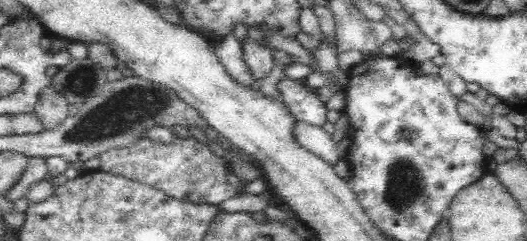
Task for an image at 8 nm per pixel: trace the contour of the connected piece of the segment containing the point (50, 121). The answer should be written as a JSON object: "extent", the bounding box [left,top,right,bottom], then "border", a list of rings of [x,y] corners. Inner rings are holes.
{"extent":[34,87,68,130],"border":[[[53,87],[44,88],[39,93],[34,113],[38,122],[42,123],[43,130],[53,130],[61,126],[68,118],[67,101],[61,93],[53,91]]]}

